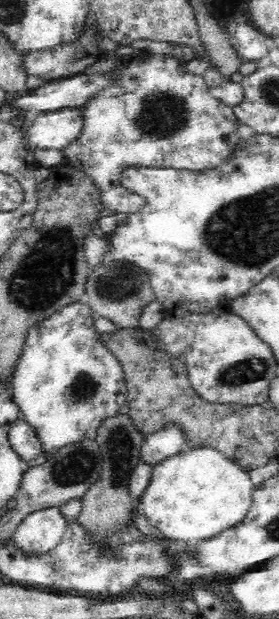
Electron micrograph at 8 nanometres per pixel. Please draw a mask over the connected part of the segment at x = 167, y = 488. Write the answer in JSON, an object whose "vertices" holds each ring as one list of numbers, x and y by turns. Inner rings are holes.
{"vertices":[[196,445,153,464,139,509,166,538,194,542,209,539,246,516,254,493,248,471,218,449]]}

